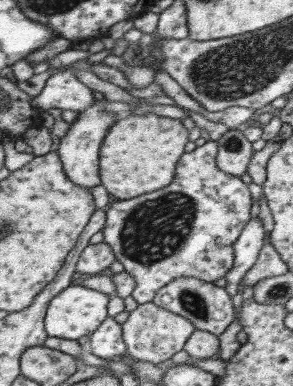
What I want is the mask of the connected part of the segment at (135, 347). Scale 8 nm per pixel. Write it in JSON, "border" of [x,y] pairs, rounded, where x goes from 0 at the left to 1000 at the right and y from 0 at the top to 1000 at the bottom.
{"border":[[[519,780],[474,788],[437,811],[437,821],[413,839],[413,873],[427,891],[427,912],[447,935],[560,938],[625,904],[635,878],[662,855],[655,837],[631,824],[539,798]]]}

